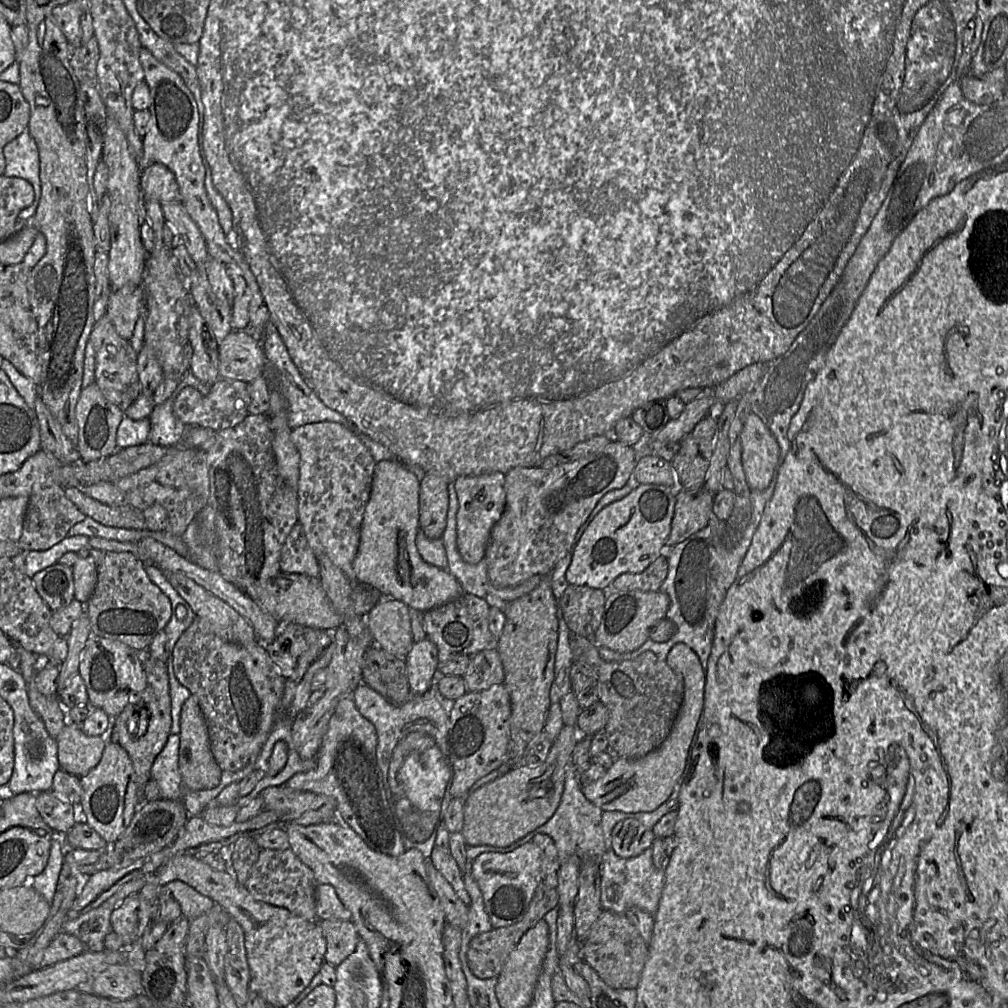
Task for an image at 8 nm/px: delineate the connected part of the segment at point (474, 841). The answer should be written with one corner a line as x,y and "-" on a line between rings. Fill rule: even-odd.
564,724
541,765
535,768
516,766
468,794
461,830
467,845
510,846
553,816
562,798
567,765
571,762
572,753
578,743
576,731
578,730
574,727

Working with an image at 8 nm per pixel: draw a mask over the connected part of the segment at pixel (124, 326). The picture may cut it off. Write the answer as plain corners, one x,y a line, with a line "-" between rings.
143,286
137,287
127,295
111,293
106,315
121,338
131,339
137,320
143,315
143,299

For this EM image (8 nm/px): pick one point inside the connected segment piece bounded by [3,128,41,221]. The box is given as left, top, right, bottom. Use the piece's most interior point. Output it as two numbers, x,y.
21,155

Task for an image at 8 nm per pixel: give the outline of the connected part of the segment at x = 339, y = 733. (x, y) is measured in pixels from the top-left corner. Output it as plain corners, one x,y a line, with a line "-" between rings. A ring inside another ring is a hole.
347,696
339,701
329,721
316,754
316,766
295,774
285,786
333,798
341,822
353,829
374,851
398,857
406,848
388,805
382,773
376,761
376,746
375,726
359,712
354,696

